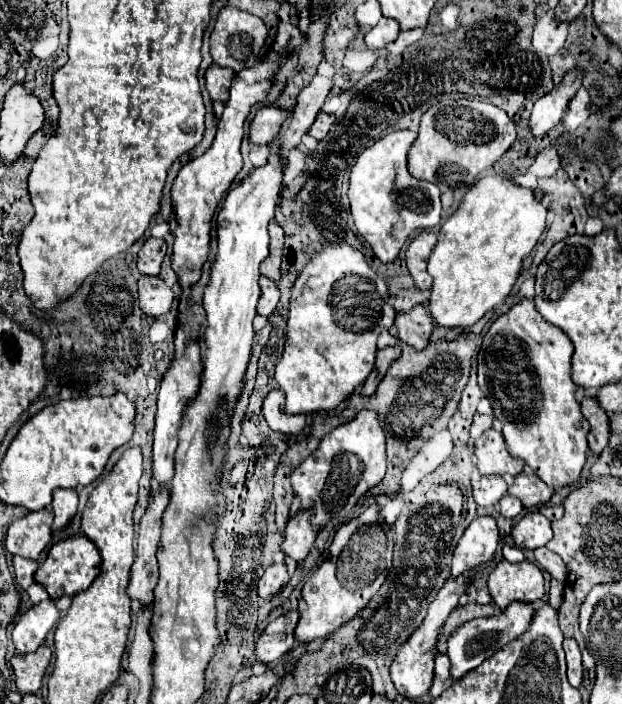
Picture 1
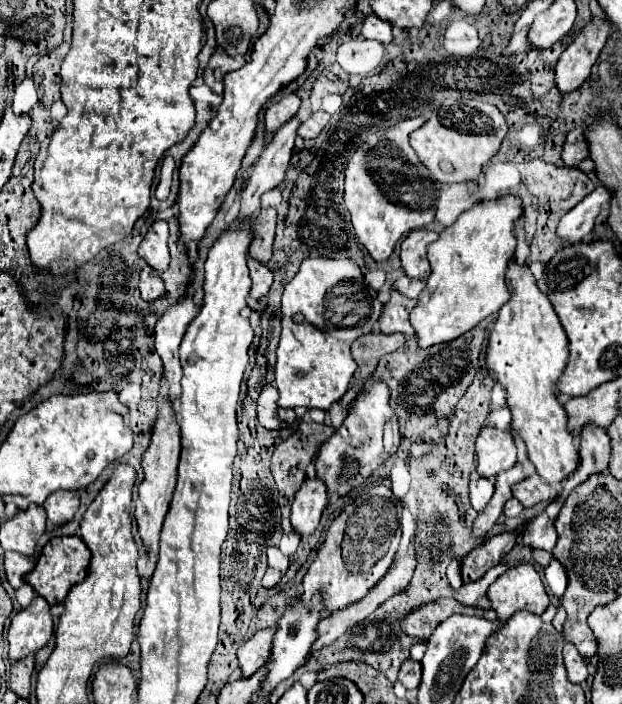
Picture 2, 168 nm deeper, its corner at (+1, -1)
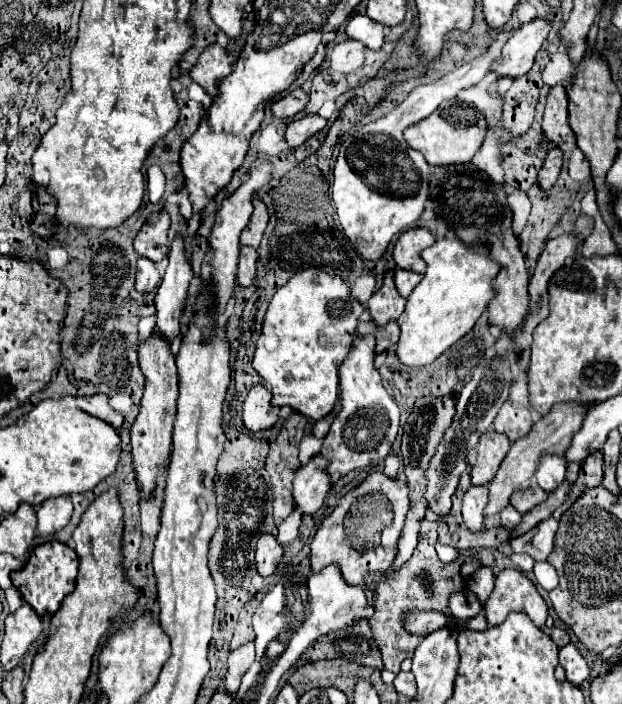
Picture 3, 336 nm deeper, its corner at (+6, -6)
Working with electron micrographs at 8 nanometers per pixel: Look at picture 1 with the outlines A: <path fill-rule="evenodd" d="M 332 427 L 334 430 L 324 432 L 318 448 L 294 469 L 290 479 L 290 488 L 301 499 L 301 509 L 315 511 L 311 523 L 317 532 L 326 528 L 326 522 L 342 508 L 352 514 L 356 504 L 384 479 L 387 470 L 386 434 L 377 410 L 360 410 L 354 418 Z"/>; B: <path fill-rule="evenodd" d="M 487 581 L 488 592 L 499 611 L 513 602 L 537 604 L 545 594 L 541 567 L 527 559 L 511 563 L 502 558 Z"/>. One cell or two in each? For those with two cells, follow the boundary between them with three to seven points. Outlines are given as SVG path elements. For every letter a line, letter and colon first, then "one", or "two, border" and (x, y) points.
A: one
B: one

